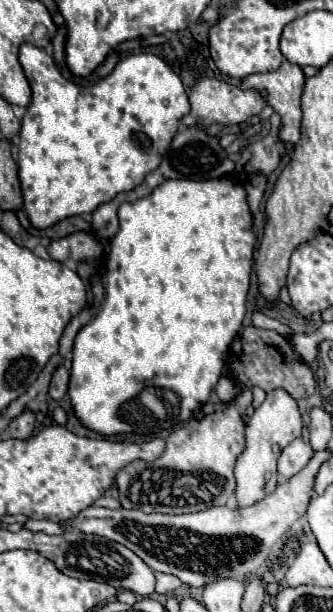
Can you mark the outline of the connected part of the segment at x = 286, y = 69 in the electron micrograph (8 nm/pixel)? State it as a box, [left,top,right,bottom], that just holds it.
[241,61,305,143]

